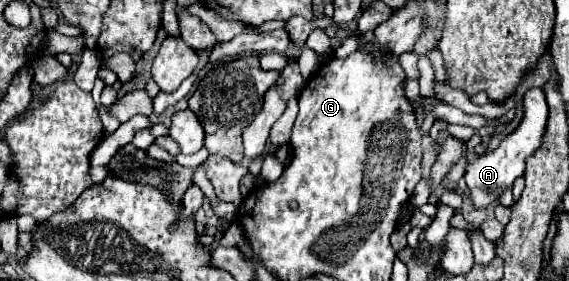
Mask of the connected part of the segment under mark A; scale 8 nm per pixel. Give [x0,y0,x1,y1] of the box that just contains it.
[464,89,548,209]

